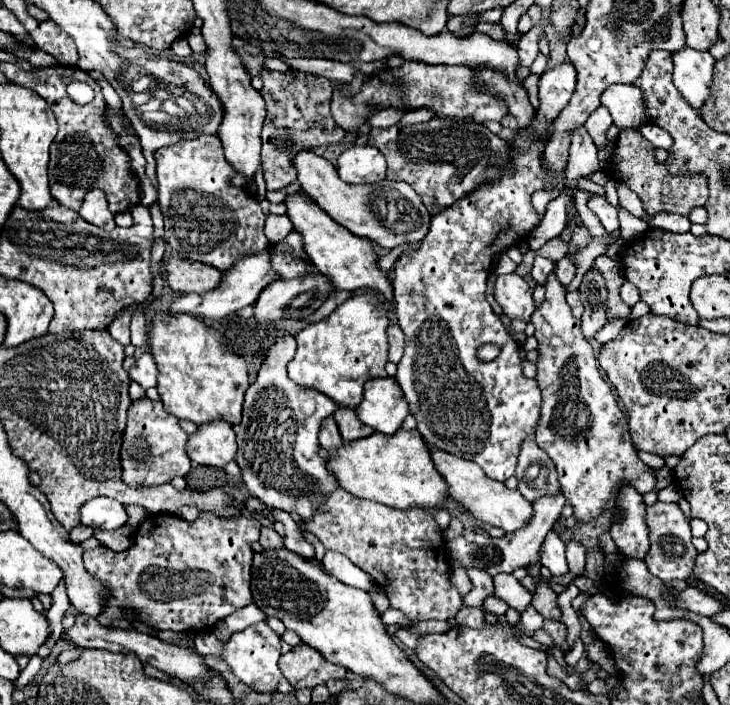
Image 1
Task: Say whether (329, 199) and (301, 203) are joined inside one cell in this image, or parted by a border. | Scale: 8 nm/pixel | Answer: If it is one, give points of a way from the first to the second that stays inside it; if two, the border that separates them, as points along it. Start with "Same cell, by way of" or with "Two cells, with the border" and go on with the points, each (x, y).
Two cells, with the border (301, 190), (306, 195), (309, 195), (336, 223), (343, 225), (354, 235), (367, 237), (373, 242)

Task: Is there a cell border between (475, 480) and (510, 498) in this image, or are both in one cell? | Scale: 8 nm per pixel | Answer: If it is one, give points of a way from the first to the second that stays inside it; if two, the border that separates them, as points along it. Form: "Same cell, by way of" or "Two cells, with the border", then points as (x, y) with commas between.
Same cell, by way of (491, 498)

